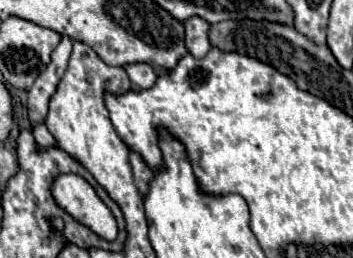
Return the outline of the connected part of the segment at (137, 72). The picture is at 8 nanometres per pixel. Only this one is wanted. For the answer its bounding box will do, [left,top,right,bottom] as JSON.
[124,63,158,89]

